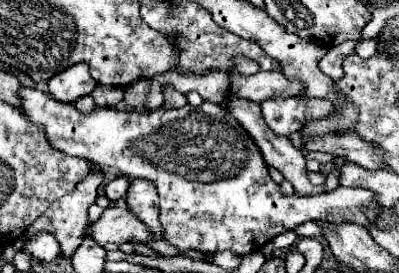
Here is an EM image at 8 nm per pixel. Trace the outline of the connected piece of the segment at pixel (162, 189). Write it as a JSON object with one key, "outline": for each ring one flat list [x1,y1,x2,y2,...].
{"outline":[[22,87,18,91,18,97,22,101,22,113,36,125,36,127,42,127,46,137,48,137,48,143,52,145,52,149,56,151,62,151,66,155,76,155,76,157,84,157,92,163,98,163,98,165,106,165,106,167,116,167,120,169,126,177,130,179,136,179,136,177,142,177,142,179,150,179,156,183,158,187,158,195,160,195,160,221,164,225,164,231,166,231,166,241,174,247,178,247,180,251,186,251,186,249,196,249,196,251,208,251,208,253,214,253,214,251,232,251,236,255,248,255,258,249,262,249,268,241,272,241,276,235,284,233,284,231,292,231,294,227,302,225,304,221,320,221,320,219,326,219,326,221,332,221,332,223,340,223,344,219,350,219,352,223,360,223,362,227,368,225,368,219,364,217,362,213,362,207,370,207,370,203,374,201,374,195,372,191,368,189,352,189,352,187,338,187,330,193,320,193,320,195,308,195,308,197,302,197,302,195,282,195,280,193,280,187,276,183,272,183,270,175,268,175,268,167,264,165,264,159,260,155,260,151,254,147,250,135,240,127,240,123,236,123,236,119,232,115,228,115,228,111,216,103,208,103,208,101,202,101,200,107,192,107,192,105,186,105,186,107,180,107,180,109,168,109,164,111,162,107,156,109,156,111,148,111,148,113,134,113,134,111,118,111,118,109,94,109,90,115,86,113,80,113,74,105,64,105,64,103,56,103,50,95,38,91,38,89,28,89,28,87]]}

